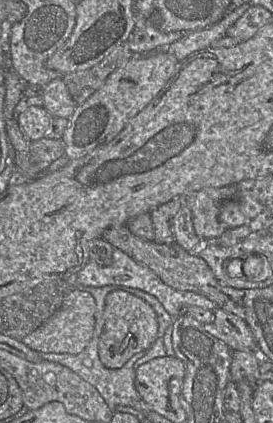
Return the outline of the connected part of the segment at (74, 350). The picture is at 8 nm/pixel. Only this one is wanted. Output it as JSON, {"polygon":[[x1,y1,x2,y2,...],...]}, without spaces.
{"polygon":[[72,289,62,306,45,323,24,337,22,342,38,352,78,354,86,348,93,336,95,312,96,302,89,292]]}

